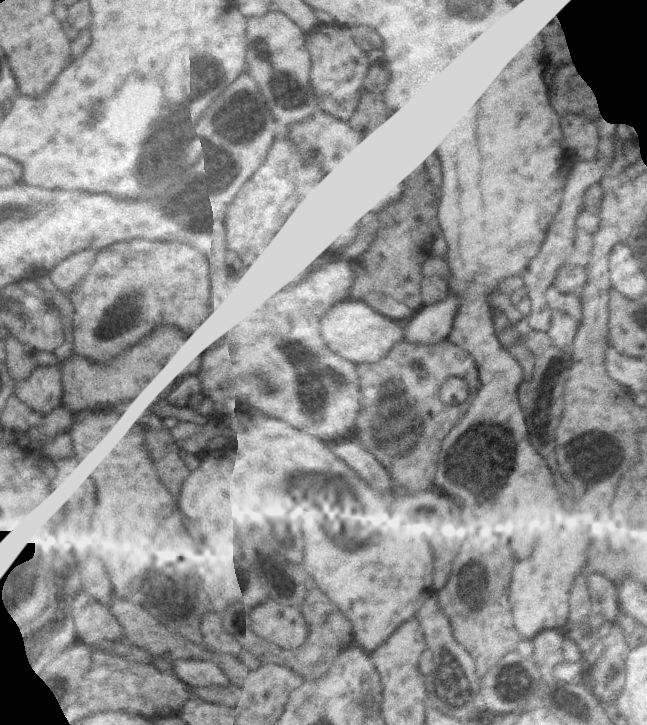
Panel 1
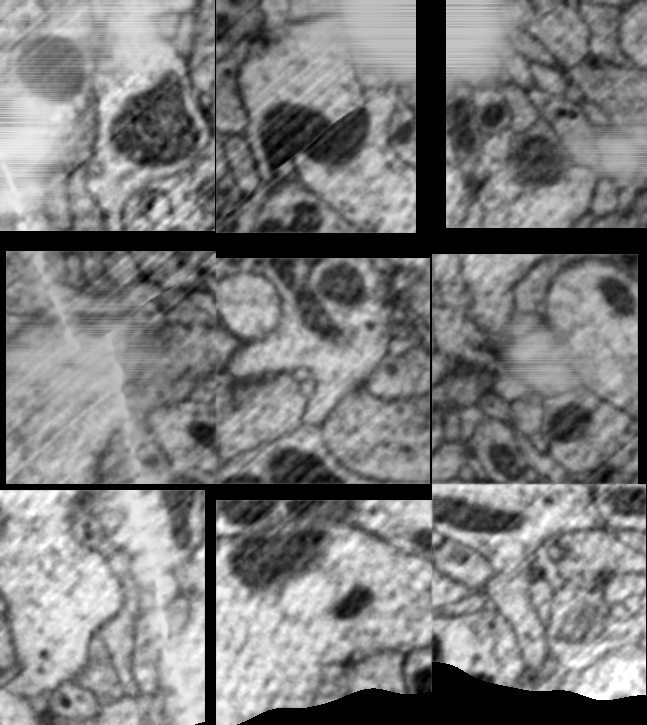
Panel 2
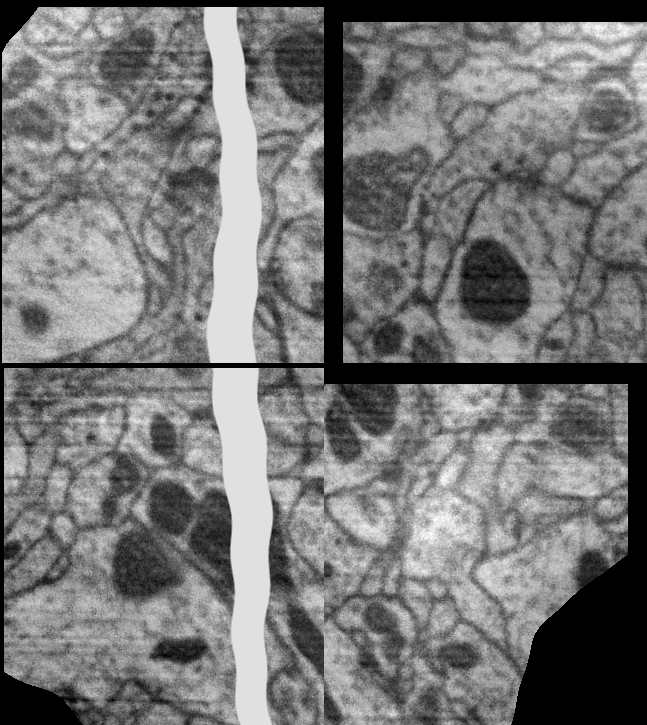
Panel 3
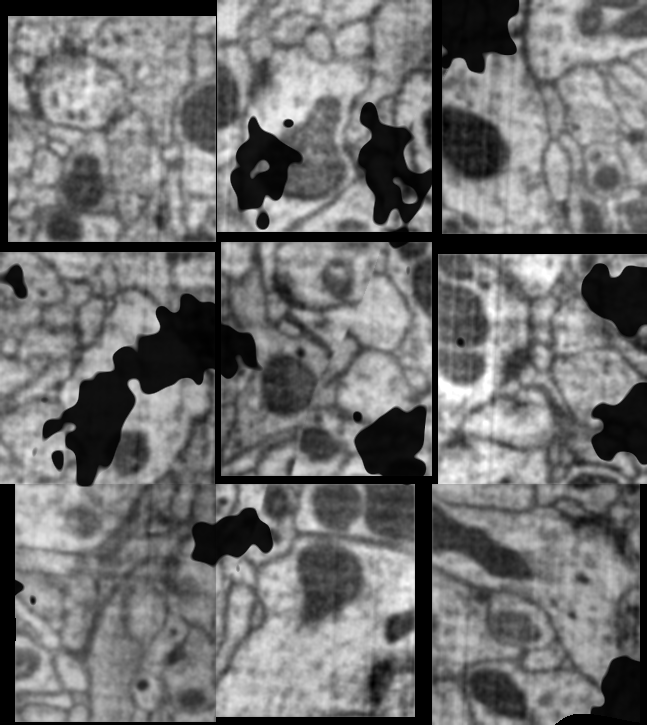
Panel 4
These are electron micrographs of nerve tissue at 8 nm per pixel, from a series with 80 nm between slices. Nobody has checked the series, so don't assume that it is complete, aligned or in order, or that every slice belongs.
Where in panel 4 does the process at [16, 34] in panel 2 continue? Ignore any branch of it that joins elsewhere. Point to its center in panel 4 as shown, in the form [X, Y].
[150, 44]

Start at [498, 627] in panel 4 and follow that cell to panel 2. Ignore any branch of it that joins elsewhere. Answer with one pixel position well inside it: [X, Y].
[462, 564]

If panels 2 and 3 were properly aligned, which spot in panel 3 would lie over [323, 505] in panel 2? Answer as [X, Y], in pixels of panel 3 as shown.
[218, 551]

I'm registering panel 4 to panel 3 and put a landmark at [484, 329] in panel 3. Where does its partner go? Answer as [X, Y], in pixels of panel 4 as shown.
[489, 194]

